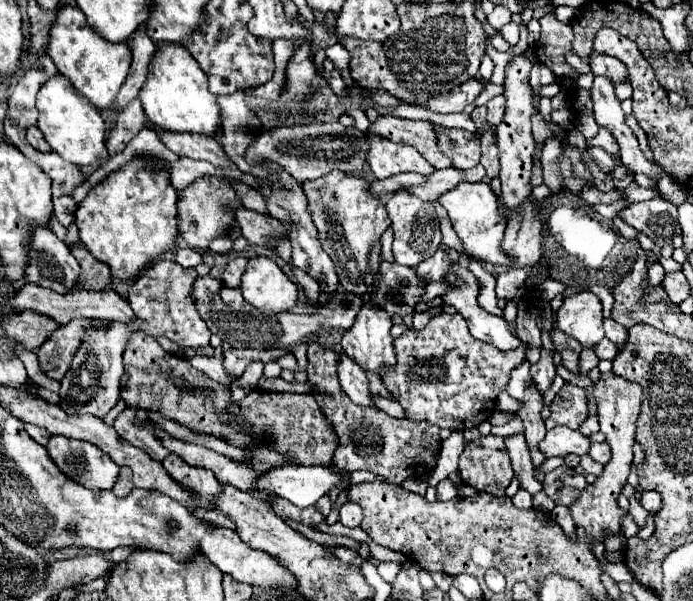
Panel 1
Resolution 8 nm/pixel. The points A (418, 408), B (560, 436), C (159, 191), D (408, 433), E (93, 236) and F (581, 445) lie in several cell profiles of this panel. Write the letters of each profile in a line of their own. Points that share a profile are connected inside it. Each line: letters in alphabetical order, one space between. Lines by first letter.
A
B F
C E
D

